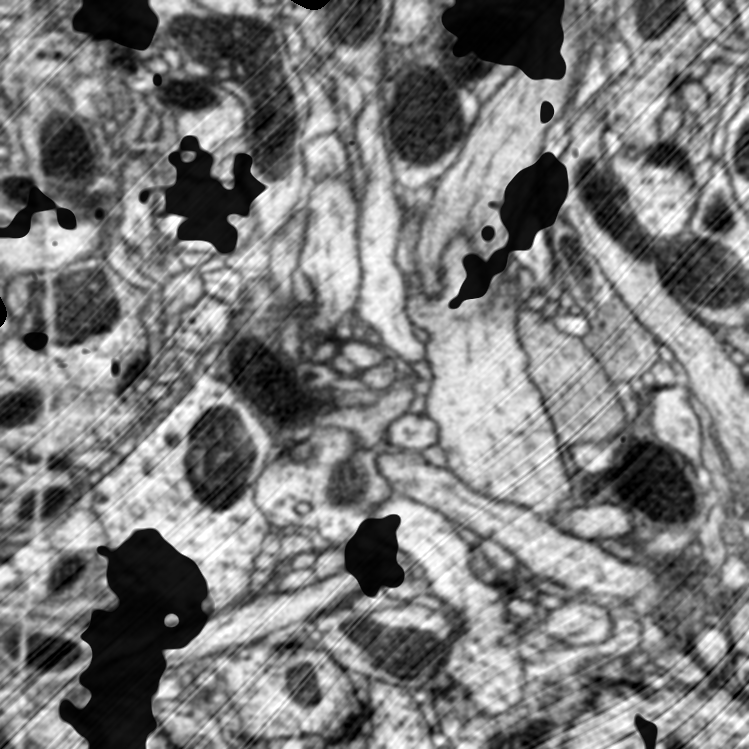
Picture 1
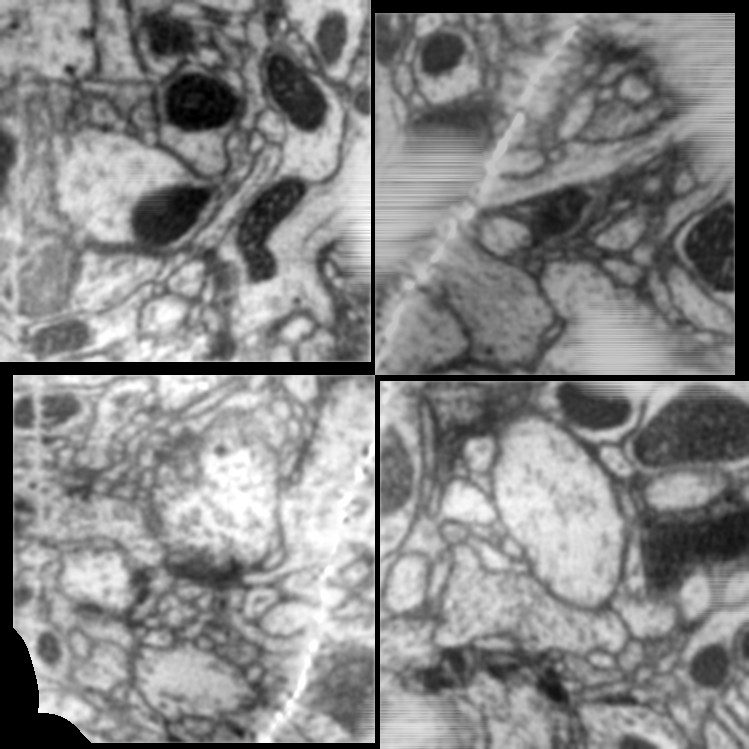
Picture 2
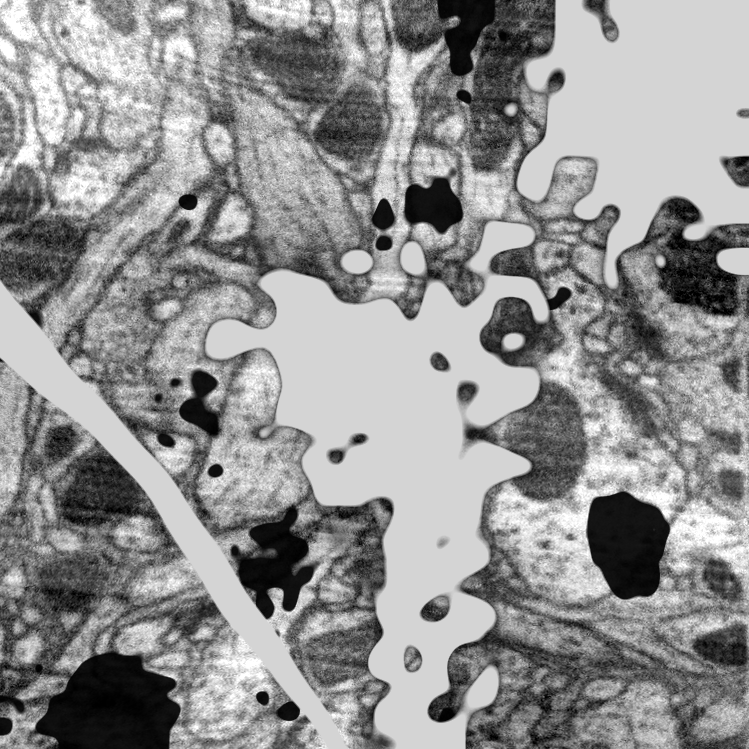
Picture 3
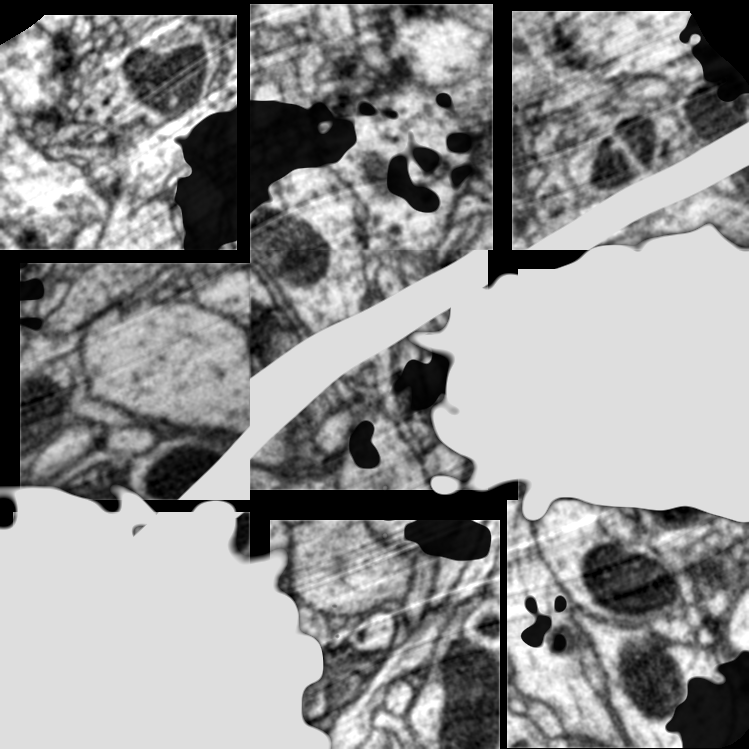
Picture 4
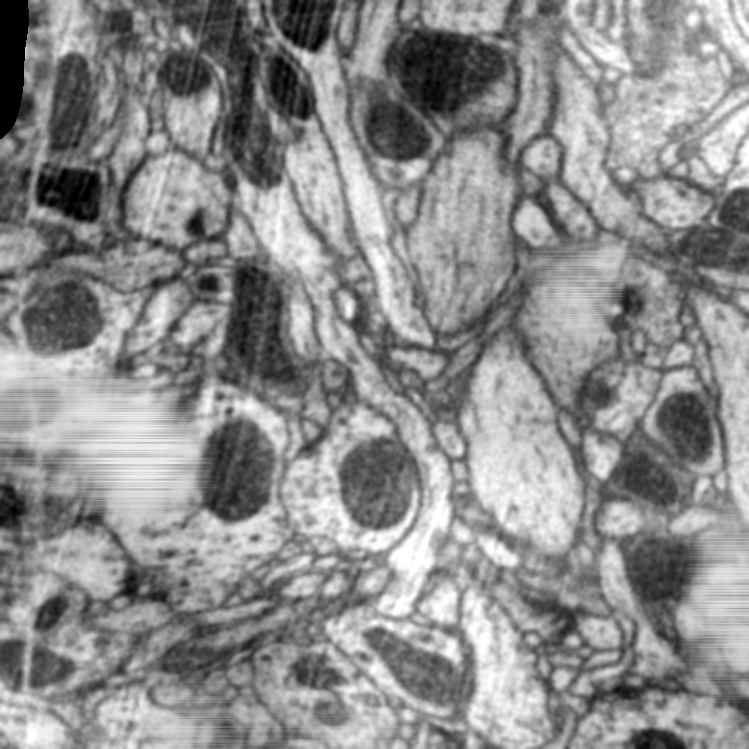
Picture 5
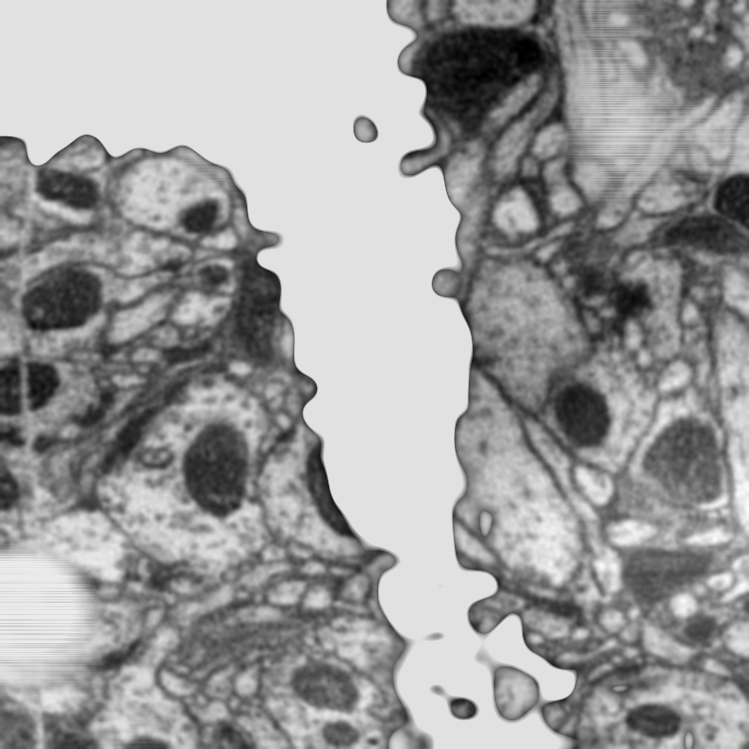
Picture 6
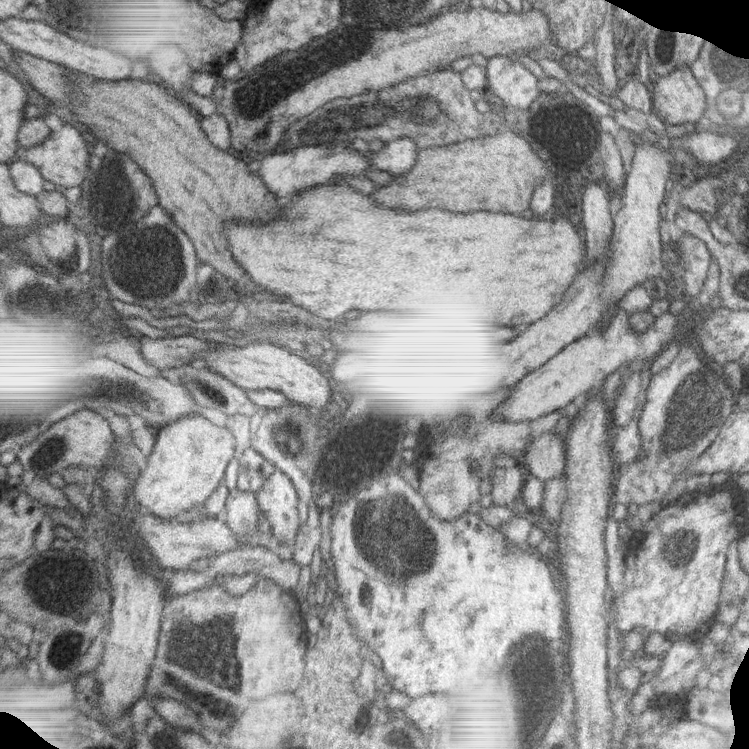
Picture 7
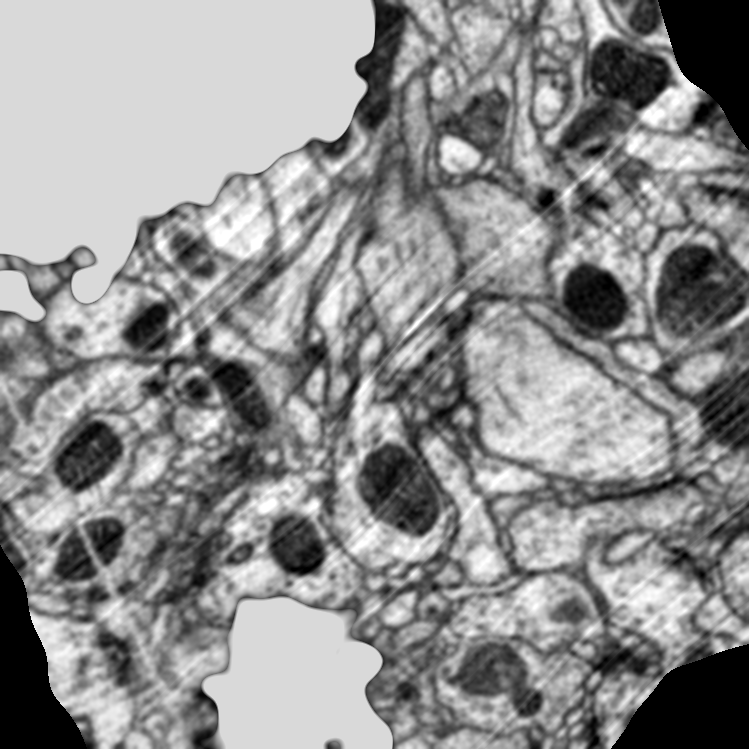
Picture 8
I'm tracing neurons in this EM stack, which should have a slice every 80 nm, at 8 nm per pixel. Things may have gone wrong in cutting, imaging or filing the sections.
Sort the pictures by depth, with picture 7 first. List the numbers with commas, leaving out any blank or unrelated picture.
7, 1, 3, 5, 6, 8, 4, 2

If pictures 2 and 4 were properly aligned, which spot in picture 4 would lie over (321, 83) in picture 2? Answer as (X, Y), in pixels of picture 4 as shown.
(625, 621)

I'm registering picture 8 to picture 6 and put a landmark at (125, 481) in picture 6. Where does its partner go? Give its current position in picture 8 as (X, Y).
(215, 588)

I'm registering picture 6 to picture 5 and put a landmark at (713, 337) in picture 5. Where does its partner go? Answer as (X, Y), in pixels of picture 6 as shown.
(712, 346)

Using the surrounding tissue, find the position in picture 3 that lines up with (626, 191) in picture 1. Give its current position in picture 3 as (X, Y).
(124, 175)

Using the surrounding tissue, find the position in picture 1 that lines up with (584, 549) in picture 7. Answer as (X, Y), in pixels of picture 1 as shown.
(272, 615)

